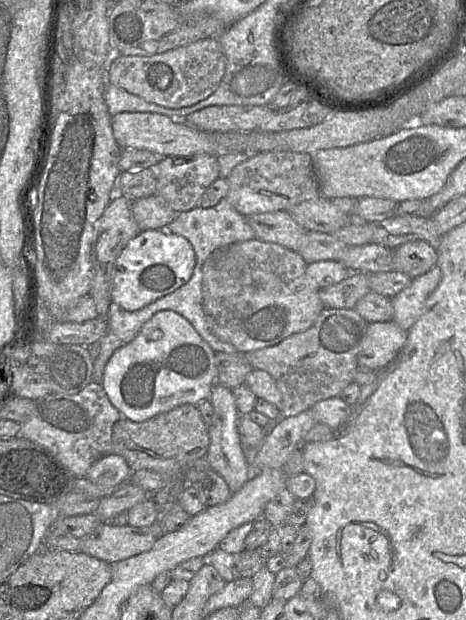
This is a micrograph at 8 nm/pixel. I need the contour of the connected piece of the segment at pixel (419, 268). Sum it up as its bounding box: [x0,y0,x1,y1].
[395,240,438,279]

